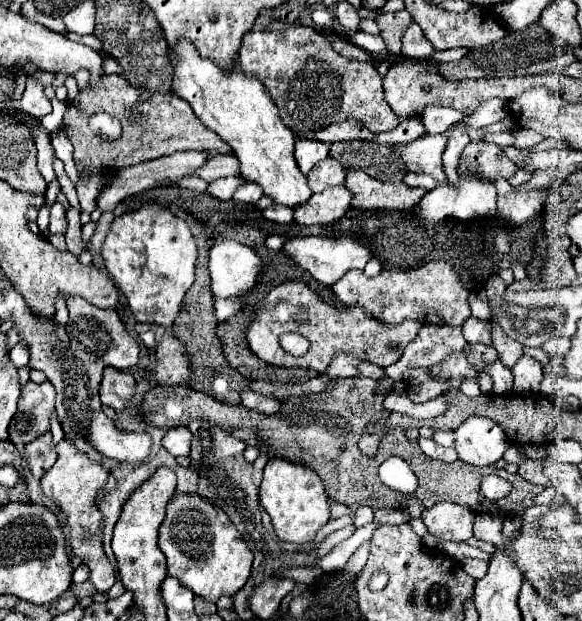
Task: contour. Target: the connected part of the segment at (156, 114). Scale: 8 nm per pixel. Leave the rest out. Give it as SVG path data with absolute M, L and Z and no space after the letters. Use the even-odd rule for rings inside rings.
M107 75L103 77L101 85L95 89L83 89L79 91L77 99L67 103L67 113L61 125L61 131L71 139L75 145L75 161L83 163L89 169L99 169L101 165L111 169L123 169L129 165L137 165L149 159L165 157L177 151L215 151L215 153L231 153L231 147L215 135L211 129L207 129L191 111L189 103L177 97L175 93L149 93L139 91L131 87L123 77L119 75ZM137 109L145 115L145 125L133 125L129 123L125 111ZM95 113L109 113L117 117L123 125L121 139L117 141L103 141L89 129L89 117Z

